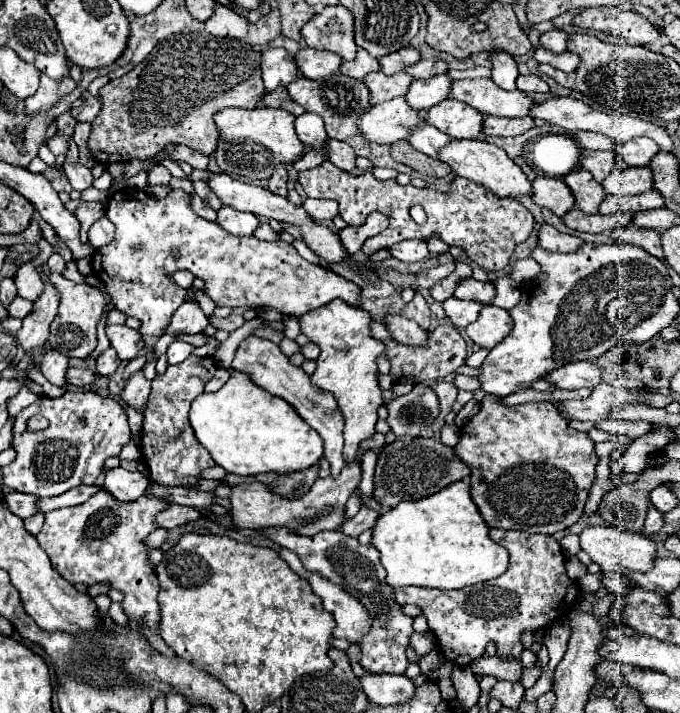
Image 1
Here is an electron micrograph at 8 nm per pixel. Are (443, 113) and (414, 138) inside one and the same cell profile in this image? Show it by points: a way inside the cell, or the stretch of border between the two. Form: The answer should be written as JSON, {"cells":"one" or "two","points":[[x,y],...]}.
{"cells":"two","points":[[428,124],[440,129],[443,133],[447,133],[453,139]]}

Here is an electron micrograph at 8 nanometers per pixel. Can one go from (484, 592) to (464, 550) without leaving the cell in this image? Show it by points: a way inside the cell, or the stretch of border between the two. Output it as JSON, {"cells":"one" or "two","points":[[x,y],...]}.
{"cells":"two","points":[[453,590],[479,584],[480,582],[487,582],[491,579],[499,578],[503,573],[506,573]]}

